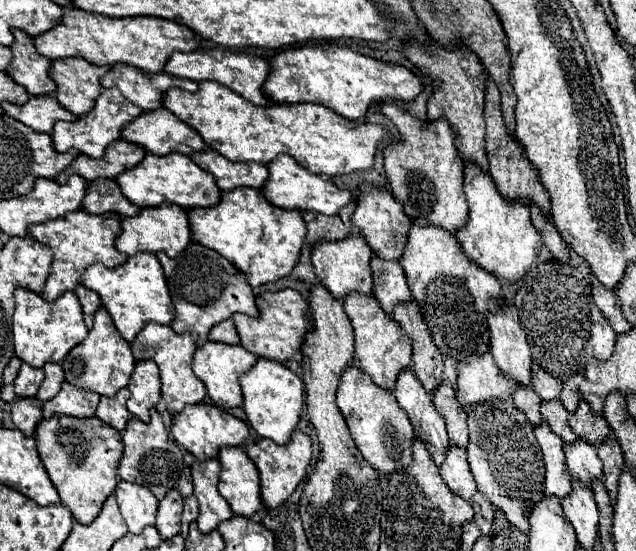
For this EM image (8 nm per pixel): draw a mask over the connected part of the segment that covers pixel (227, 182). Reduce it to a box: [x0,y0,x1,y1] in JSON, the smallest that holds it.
[192,150,268,192]

